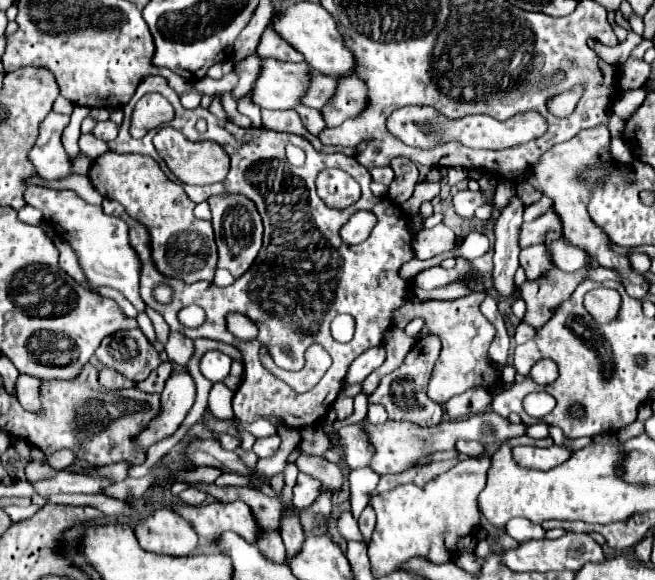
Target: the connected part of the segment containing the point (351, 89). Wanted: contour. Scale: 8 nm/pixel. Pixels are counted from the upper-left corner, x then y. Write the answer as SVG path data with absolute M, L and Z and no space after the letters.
M359 76L339 78L337 94L331 100L331 110L327 110L325 122L329 128L343 124L349 118L357 118L369 104L367 84Z

